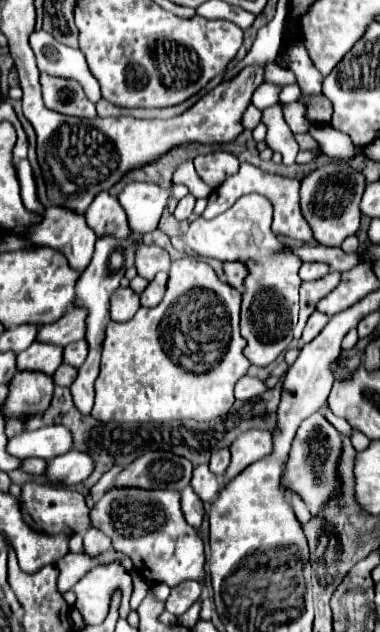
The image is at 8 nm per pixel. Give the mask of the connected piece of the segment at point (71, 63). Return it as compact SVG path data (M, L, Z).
M43 29L33 31L29 37L29 43L31 43L31 49L35 53L37 67L41 73L47 73L51 77L75 79L81 83L85 95L93 103L101 99L99 83L89 70L81 49L73 49L73 47L59 43Z

